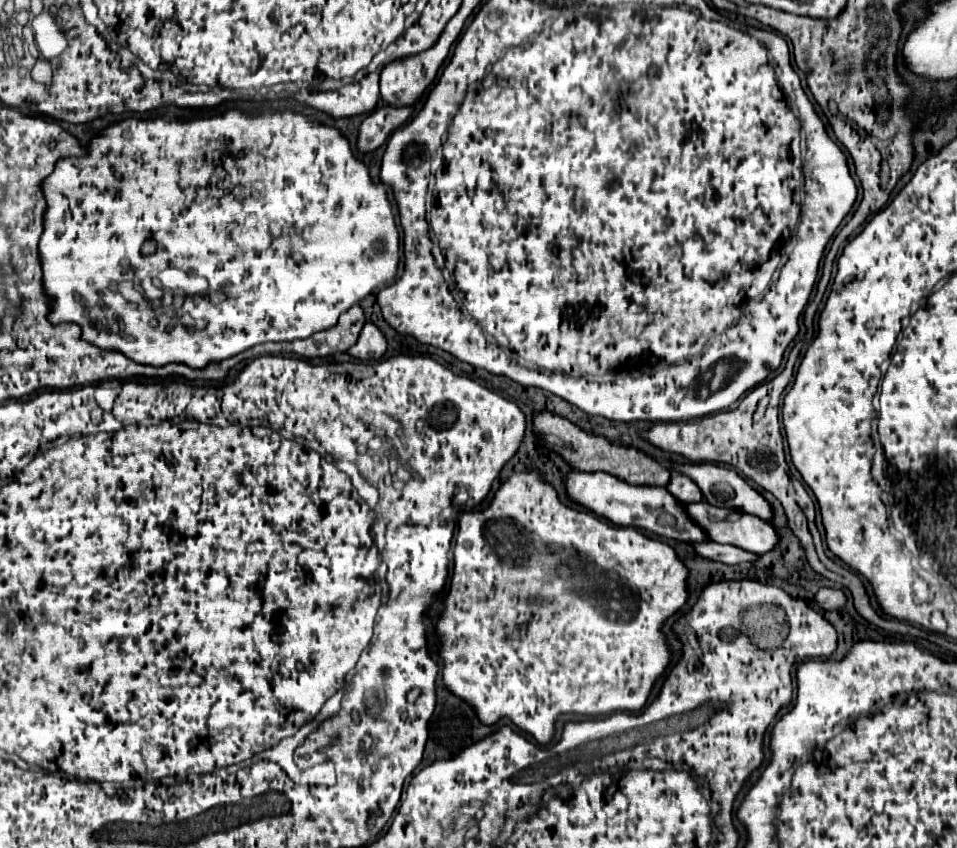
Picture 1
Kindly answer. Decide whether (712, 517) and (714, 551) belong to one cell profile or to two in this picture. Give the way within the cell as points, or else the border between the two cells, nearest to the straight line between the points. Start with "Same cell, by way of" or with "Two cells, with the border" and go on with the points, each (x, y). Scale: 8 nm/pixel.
Two cells, with the border (708, 540), (711, 540), (712, 542), (718, 542), (718, 544), (729, 544), (741, 548), (746, 552), (757, 554), (759, 557)

